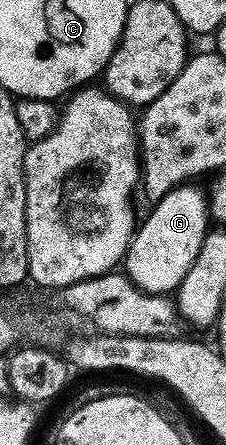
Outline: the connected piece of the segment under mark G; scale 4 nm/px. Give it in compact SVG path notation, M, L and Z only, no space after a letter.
M195 185L174 187L165 197L161 197L161 201L150 208L151 212L148 213L147 220L144 223L142 220L138 224L135 234L131 236L131 244L128 245L125 256L125 274L150 295L167 295L181 285L185 273L189 273L189 269L201 249L203 238L208 233L208 196L205 194L204 188L202 191L199 187L191 186Z

